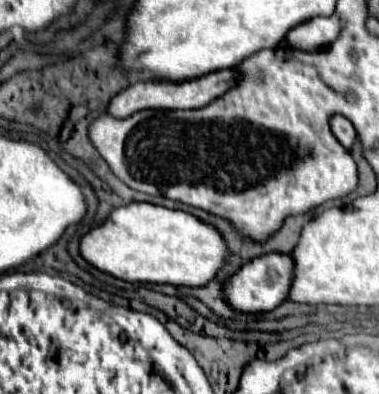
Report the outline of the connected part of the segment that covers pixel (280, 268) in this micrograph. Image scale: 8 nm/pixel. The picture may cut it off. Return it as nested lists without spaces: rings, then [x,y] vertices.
[[[290,253],[260,255],[252,261],[248,261],[246,265],[242,265],[242,269],[226,281],[224,297],[238,311],[246,311],[246,313],[272,311],[288,299],[292,279],[294,279],[294,269],[296,269],[296,265],[294,265],[294,259]]]

